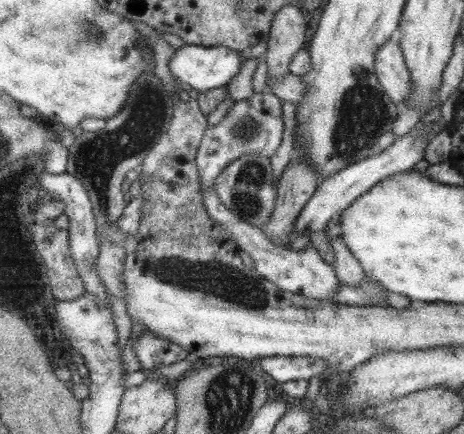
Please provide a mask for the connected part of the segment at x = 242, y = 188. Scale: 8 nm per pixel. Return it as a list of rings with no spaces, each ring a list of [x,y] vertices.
[[[251,152],[241,154],[217,174],[213,184],[221,204],[224,204],[225,208],[228,208],[239,220],[261,230],[267,225],[276,198],[268,157]]]

